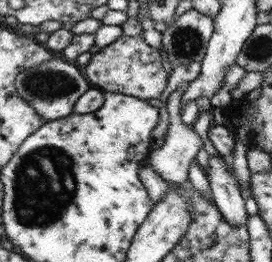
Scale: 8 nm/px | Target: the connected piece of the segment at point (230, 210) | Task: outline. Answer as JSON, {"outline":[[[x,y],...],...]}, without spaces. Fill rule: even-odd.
{"outline":[[[221,155],[208,158],[205,172],[209,183],[211,200],[216,210],[230,226],[242,226],[247,219],[244,200],[241,198],[236,180],[227,171],[225,159]]]}

